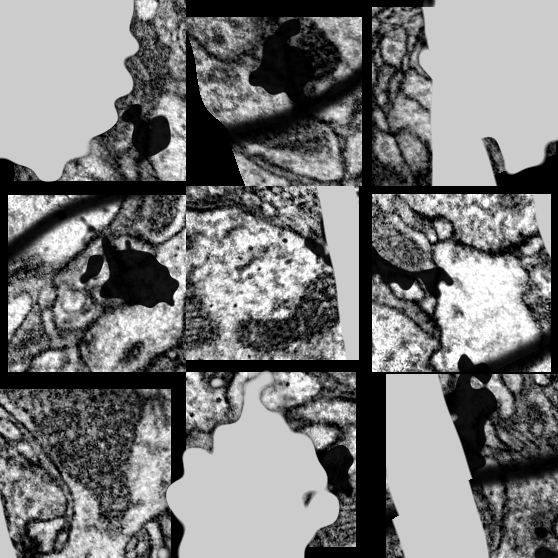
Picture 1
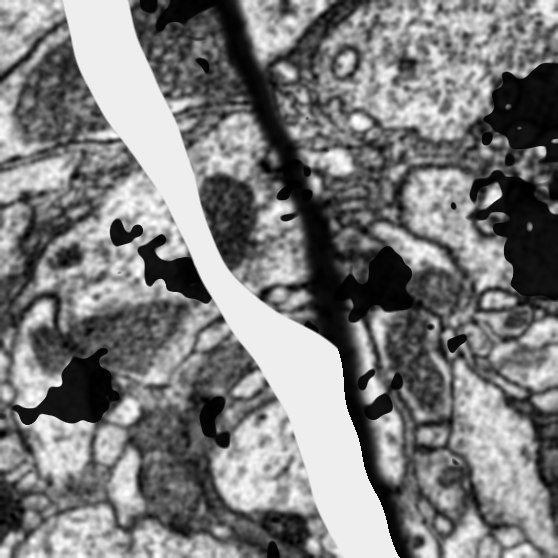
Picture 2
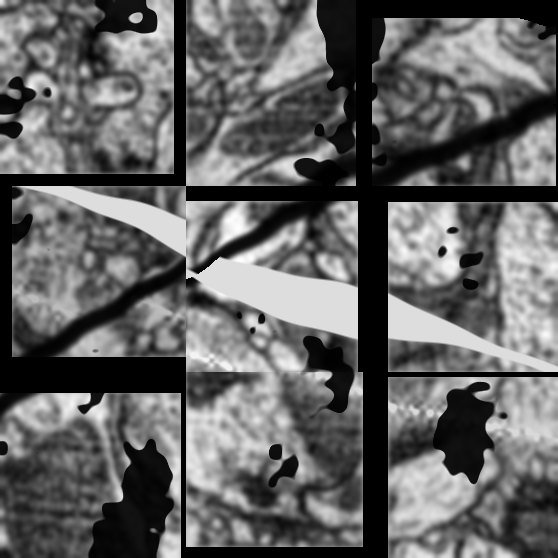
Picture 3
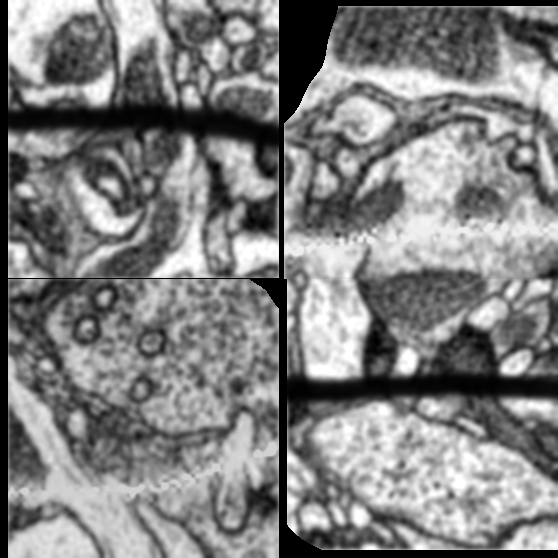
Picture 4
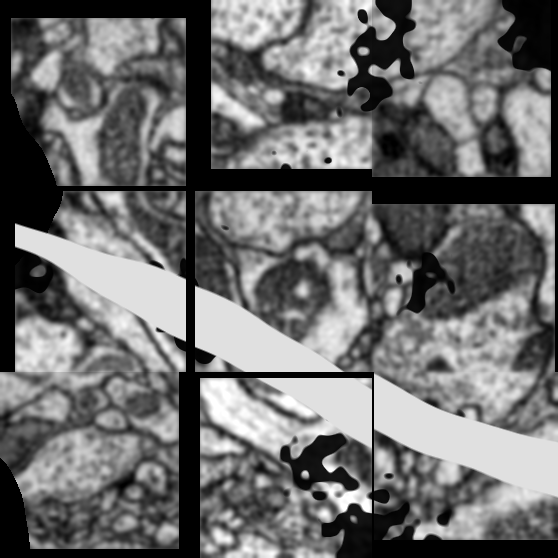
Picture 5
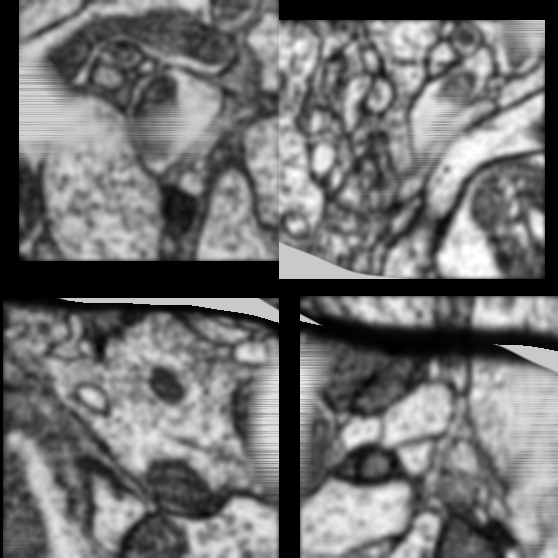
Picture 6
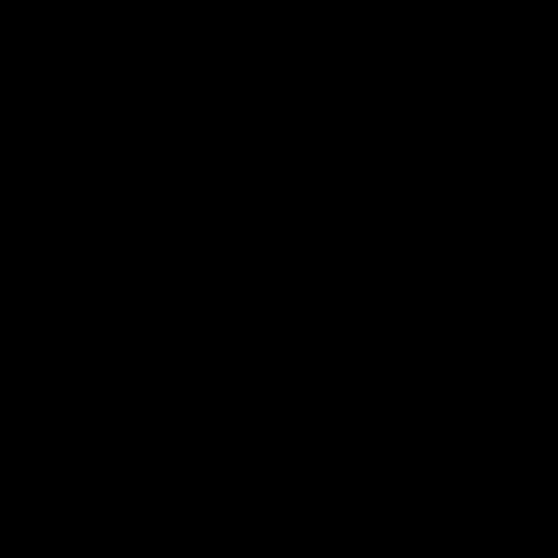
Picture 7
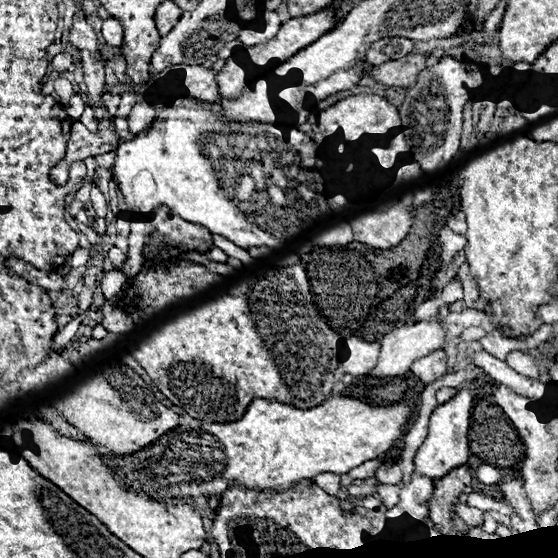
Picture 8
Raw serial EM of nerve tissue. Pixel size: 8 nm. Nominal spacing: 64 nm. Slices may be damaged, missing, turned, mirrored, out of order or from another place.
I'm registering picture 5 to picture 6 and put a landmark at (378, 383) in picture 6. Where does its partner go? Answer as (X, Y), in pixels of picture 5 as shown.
(433, 157)

